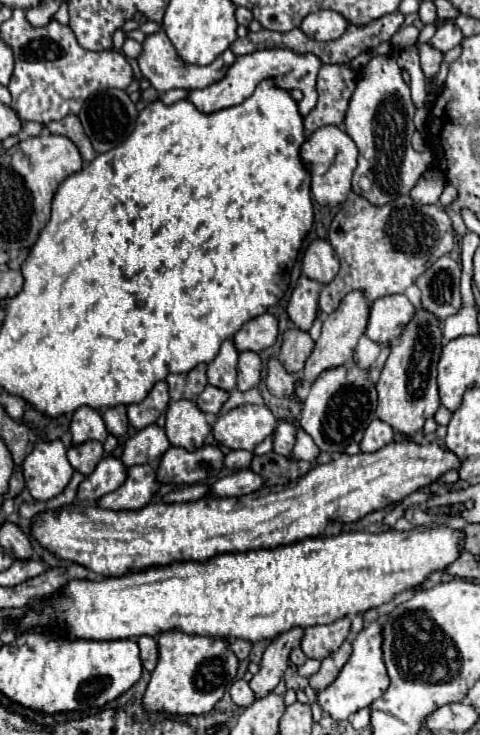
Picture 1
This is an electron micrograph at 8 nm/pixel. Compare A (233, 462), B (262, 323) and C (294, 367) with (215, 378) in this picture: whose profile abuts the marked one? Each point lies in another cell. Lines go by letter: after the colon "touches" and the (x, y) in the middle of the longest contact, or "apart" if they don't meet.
A: apart
B: touches (234, 346)
C: apart

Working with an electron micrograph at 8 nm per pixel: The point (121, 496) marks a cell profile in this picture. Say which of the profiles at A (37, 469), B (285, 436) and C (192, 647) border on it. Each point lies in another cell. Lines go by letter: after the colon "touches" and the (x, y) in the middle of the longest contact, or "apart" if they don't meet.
A: apart
B: apart
C: apart

